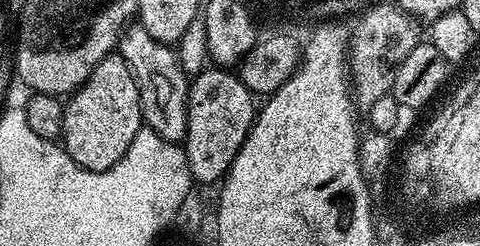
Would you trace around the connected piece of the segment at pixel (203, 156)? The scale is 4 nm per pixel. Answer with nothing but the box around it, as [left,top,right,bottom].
[183,66,255,185]

